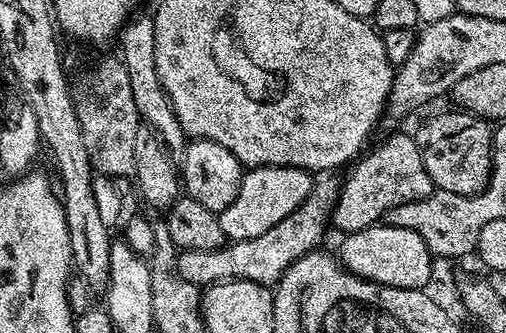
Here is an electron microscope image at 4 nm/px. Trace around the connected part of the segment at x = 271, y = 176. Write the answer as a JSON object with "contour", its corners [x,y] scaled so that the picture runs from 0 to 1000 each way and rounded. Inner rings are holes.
{"contour":[[[563,498],[488,505],[480,520],[480,544],[468,595],[460,595],[460,607],[453,607],[453,619],[445,619],[445,631],[431,640],[443,712],[457,727],[516,715],[516,703],[524,703],[524,691],[547,679],[547,667],[555,667],[555,655],[571,655],[571,643],[579,643],[579,631],[587,631],[587,619],[595,619],[595,607],[603,607],[603,595],[611,595],[617,550],[617,520],[605,517],[599,505],[565,505]]]}

